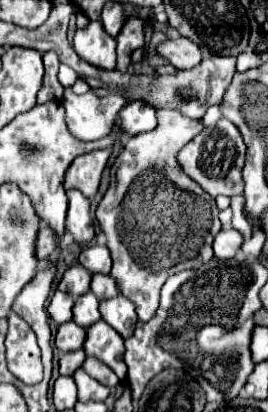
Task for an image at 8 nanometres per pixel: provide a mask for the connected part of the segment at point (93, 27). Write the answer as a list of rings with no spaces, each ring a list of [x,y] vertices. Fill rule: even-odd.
[[[91,20],[87,28],[77,30],[73,46],[77,54],[93,66],[115,70],[115,38],[103,30],[101,20]]]

